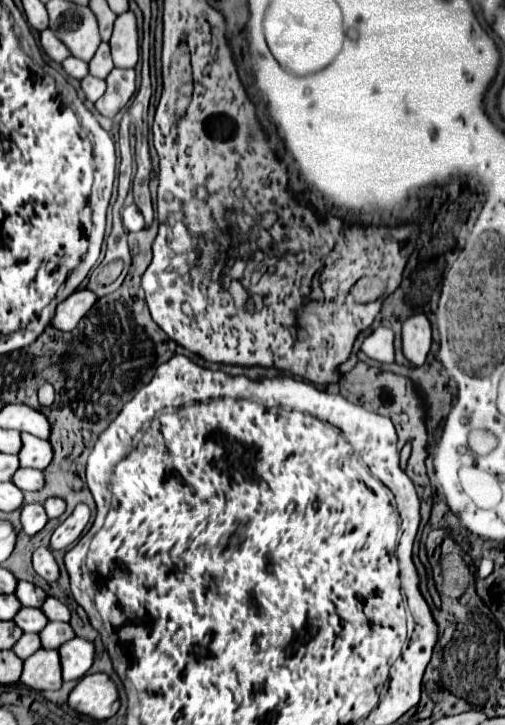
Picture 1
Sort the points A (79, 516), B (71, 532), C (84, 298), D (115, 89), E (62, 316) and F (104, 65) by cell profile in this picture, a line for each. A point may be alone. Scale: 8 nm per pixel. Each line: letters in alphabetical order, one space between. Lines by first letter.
A B
C E
D
F

